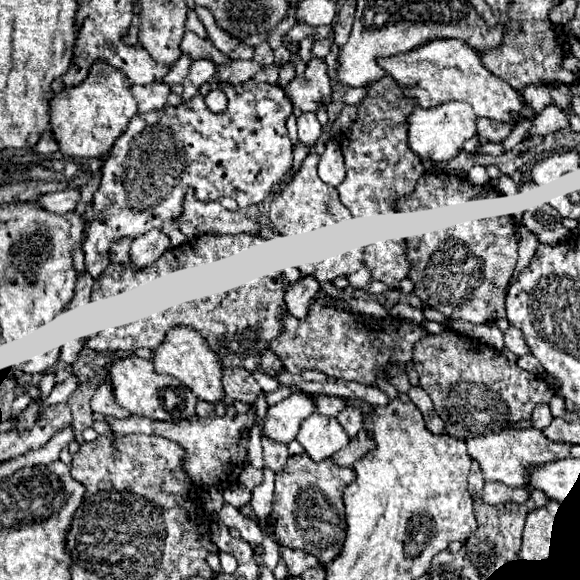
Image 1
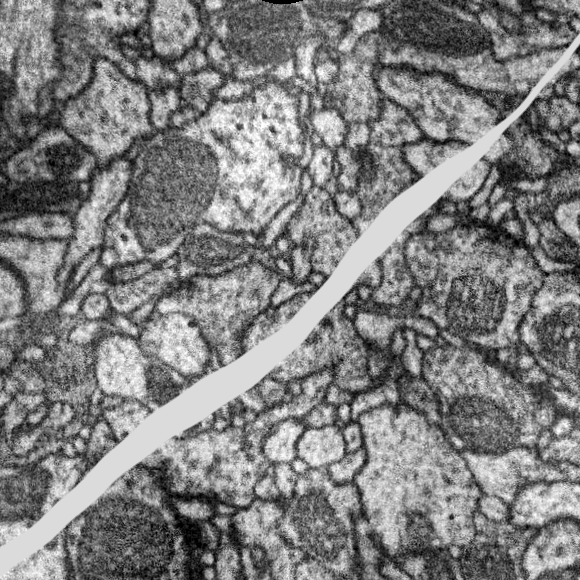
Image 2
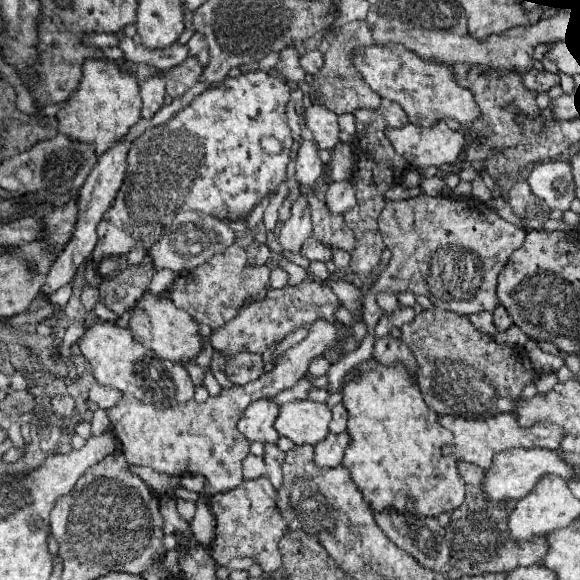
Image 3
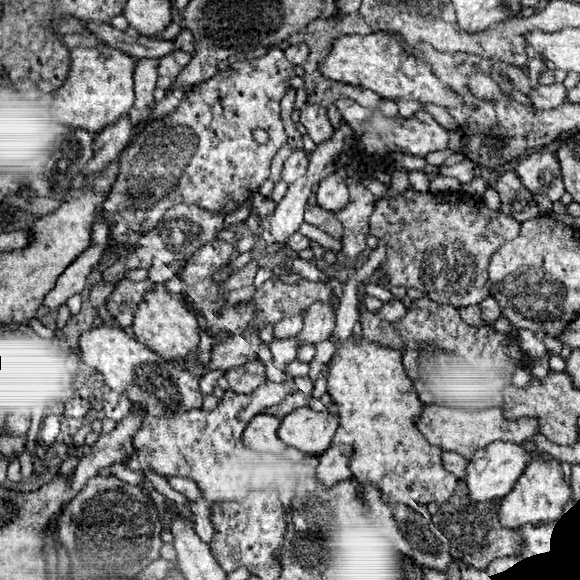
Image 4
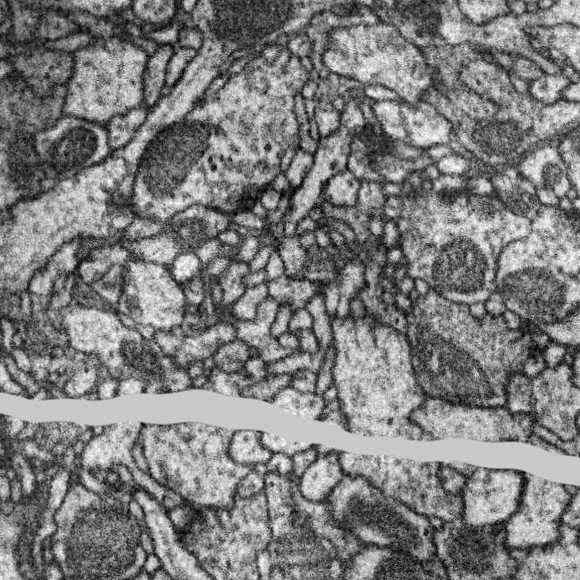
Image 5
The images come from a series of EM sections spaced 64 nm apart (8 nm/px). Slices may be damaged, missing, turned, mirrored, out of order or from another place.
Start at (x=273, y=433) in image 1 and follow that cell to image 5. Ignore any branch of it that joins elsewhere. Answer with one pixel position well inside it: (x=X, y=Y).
(x=245, y=448)

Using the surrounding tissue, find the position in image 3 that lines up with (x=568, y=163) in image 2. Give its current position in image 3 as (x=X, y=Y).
(x=546, y=131)

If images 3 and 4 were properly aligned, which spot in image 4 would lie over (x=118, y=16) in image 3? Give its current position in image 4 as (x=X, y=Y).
(x=110, y=8)

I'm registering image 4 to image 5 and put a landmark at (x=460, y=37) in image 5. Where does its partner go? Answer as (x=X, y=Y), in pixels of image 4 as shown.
(x=451, y=44)

